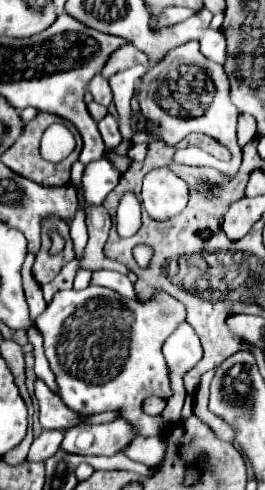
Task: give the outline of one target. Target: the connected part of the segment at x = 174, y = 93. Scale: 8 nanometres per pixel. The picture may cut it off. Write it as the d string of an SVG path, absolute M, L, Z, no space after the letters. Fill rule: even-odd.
M187 41L187 43L171 49L167 53L167 57L163 57L163 61L159 61L155 67L151 67L141 81L143 81L143 85L139 87L137 101L139 101L139 109L141 109L143 117L145 117L145 121L151 127L149 133L153 137L165 141L167 145L175 145L181 139L185 139L189 133L205 133L211 139L215 139L217 143L221 143L225 149L229 149L231 155L235 157L235 163L241 161L241 147L237 145L237 137L235 137L237 109L229 103L229 81L227 81L227 75L225 75L223 67L219 67L217 63L211 63L207 57L203 57L203 53L199 51L199 43L197 41ZM147 81L155 81L157 89L155 91L147 91L147 87L145 87Z

